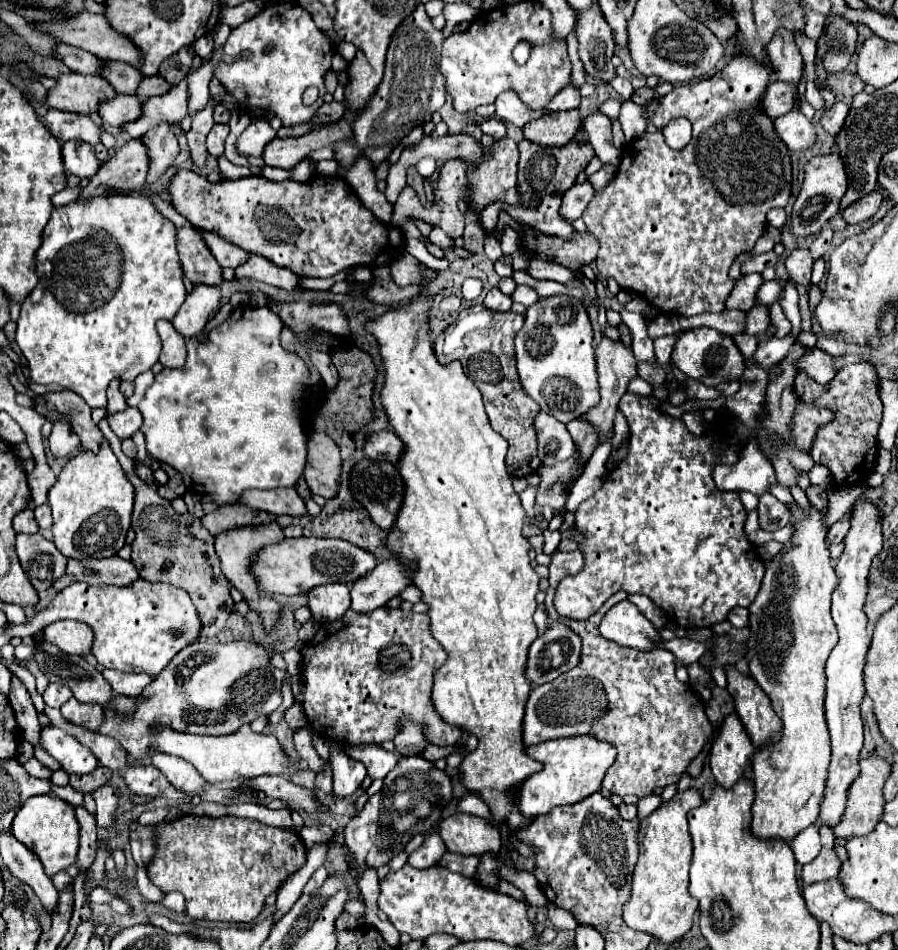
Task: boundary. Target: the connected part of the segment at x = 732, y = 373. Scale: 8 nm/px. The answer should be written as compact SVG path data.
M712 328L686 330L676 342L671 360L674 362L674 366L678 370L682 370L688 378L700 380L710 388L716 388L724 380L740 380L740 376L744 372L744 366L746 366L740 350L736 348L736 344L732 340L732 336L728 338L726 334L722 334L718 330L712 330Z

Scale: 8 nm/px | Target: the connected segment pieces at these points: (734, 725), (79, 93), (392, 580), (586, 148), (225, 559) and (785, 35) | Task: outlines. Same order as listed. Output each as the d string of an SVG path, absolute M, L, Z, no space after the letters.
M730 714L724 720L720 734L710 750L710 766L718 786L730 790L744 776L754 752L756 748L742 728L740 718L736 714Z
M60 74L56 86L46 92L46 104L62 112L92 114L98 106L116 95L104 78L84 74Z
M394 558L378 564L372 572L352 584L350 608L356 612L370 612L384 606L410 584L406 574L410 574L410 570L406 570L406 566L398 566Z
M572 138L566 146L560 148L544 148L540 150L538 144L522 140L518 144L520 150L520 170L518 170L518 182L520 182L520 190L526 198L526 202L530 200L530 194L538 194L544 196L546 194L556 194L556 192L566 192L578 178L578 174L586 168L586 164L592 160L594 152L590 150L590 144L586 142L576 142L576 138Z
M272 522L272 524L266 524L266 526L260 524L260 526L232 528L232 530L226 530L226 532L220 532L218 536L214 536L216 554L218 554L220 560L222 560L222 572L224 572L224 576L228 578L228 582L230 582L234 588L238 588L238 590L244 594L244 598L246 598L246 602L250 604L250 608L254 608L256 612L262 614L262 620L264 620L266 630L270 630L270 628L280 620L280 616L278 616L280 604L274 602L274 600L262 600L262 598L256 596L256 582L254 582L254 578L252 578L252 574L250 574L250 562L252 562L254 550L260 550L262 546L272 544L272 542L280 542L282 538L284 538L282 528L280 528L278 524L274 524L274 522Z
M778 30L766 50L776 80L788 82L796 88L802 82L802 56L794 44L794 36L788 30Z

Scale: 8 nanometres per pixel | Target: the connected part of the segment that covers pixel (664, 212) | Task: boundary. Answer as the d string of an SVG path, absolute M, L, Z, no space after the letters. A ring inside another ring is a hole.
M736 56L728 66L724 66L712 78L706 78L706 80L700 80L700 82L694 82L694 84L678 84L678 86L674 86L674 90L670 94L660 98L660 104L652 114L652 124L656 126L656 132L652 132L652 134L644 132L640 138L636 138L634 142L628 142L624 146L622 162L618 166L618 174L606 184L604 190L594 194L594 198L590 200L590 206L582 214L582 220L586 222L586 228L590 232L594 232L594 236L600 240L596 268L598 268L598 276L602 280L614 278L622 290L628 290L628 292L634 292L634 294L642 296L652 308L656 308L662 314L676 314L676 316L690 318L690 316L696 316L696 314L702 314L702 312L722 312L726 308L726 298L730 296L730 292L736 286L736 280L732 280L728 276L728 268L730 268L732 260L738 254L754 248L756 240L762 236L762 232L766 228L768 210L784 208L790 200L790 178L792 178L790 154L788 154L786 146L780 142L780 138L774 134L772 120L766 118L766 114L762 114L758 110L758 98L762 96L762 90L766 90L766 82L770 82L770 74L772 74L770 64L760 64L760 62L752 60L750 56ZM678 116L684 116L684 118L690 120L692 140L686 148L674 152L666 146L660 130L672 118L678 118Z

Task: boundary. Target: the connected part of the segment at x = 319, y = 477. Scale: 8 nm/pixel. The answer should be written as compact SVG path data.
M312 432L306 438L308 456L304 466L304 478L312 494L320 494L326 500L336 494L336 480L340 474L340 450L338 446L320 432Z

